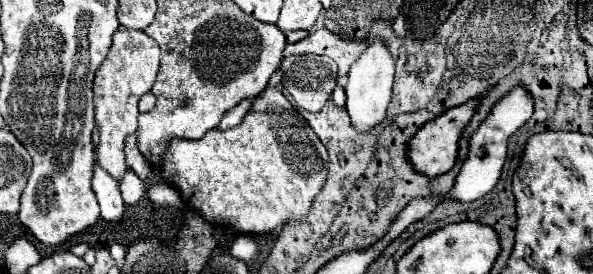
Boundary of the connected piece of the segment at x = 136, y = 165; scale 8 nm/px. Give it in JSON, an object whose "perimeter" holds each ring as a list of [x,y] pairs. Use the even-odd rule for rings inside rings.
{"perimeter":[[[129,135],[129,139],[125,141],[125,157],[127,157],[127,165],[145,181],[151,173],[151,163],[143,157],[143,153],[139,151],[139,145],[137,145],[137,137],[135,135]]]}

